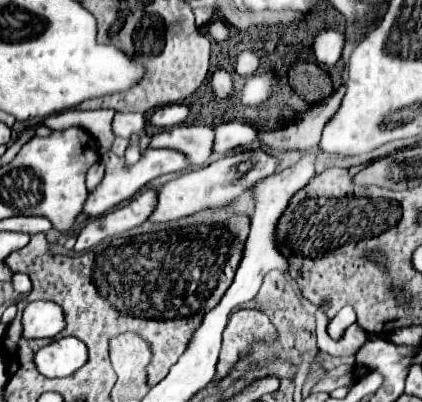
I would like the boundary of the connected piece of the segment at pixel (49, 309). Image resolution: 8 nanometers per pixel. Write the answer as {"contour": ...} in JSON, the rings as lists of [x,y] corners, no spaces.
{"contour":[[[30,302],[26,306],[26,336],[54,338],[66,326],[64,312],[54,302]]]}

